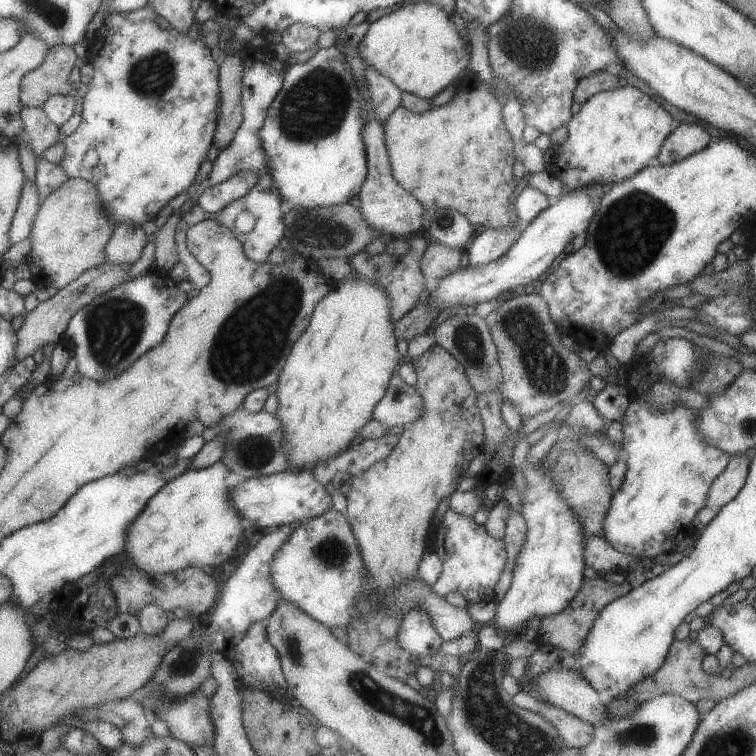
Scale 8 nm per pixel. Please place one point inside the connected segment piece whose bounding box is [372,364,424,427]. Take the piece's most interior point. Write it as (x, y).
(402, 404)

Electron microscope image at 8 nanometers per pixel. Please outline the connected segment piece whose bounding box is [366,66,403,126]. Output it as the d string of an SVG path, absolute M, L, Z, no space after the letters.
M368 66L366 69L366 80L369 84L369 91L372 95L377 119L384 126L388 115L401 105L403 90L400 90L377 69Z

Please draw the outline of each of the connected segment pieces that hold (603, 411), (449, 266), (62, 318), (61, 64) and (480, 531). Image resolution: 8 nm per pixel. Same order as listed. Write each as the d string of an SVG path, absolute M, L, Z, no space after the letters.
M608 383L599 393L592 395L592 404L608 423L621 422L630 403L631 396L628 393L620 386L612 386Z
M434 241L429 242L420 259L423 275L438 279L444 278L448 273L460 268L460 260L462 260L464 251Z
M104 263L83 272L76 280L70 281L61 288L53 297L41 302L36 308L27 313L21 328L17 331L17 343L15 346L15 362L19 363L27 356L33 356L37 350L46 344L60 342L65 333L69 320L81 308L92 302L96 296L104 294L108 289L116 288L129 280L129 270L132 265L115 265Z
M70 45L49 47L44 62L21 78L21 103L24 107L43 108L46 99L52 95L72 95L76 97L76 85L69 81L70 73L77 64L77 55Z
M448 509L442 525L438 527L438 537L434 538L434 552L443 564L440 578L431 589L441 597L448 592L462 592L467 602L494 601L494 588L500 580L507 563L507 550L503 540L493 539L484 525L478 525L472 517L458 514Z

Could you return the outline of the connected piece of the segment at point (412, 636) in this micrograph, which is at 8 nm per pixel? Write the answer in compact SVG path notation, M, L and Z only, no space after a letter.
M412 609L403 616L397 644L410 655L432 656L444 642L433 626L432 619L422 609Z

